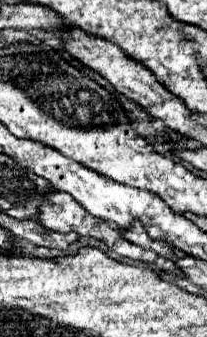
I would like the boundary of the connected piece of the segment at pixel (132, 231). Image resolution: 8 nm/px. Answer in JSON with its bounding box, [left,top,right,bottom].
[124,223,152,247]

